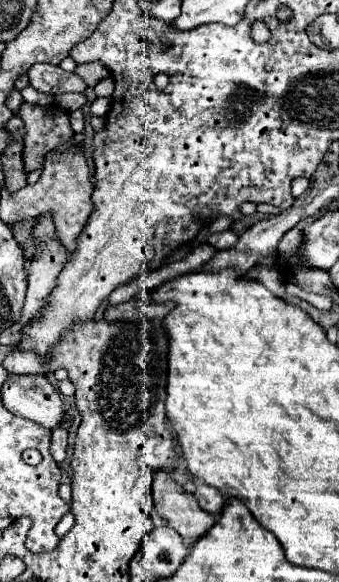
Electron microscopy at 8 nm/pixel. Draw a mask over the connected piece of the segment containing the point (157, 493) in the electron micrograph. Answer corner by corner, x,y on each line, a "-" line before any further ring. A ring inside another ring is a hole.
158,471
154,479
154,501
156,511
168,521
168,525
178,531
186,547
192,547
208,529
218,521
214,515
206,515
194,495
182,491
182,487
168,477
168,473

